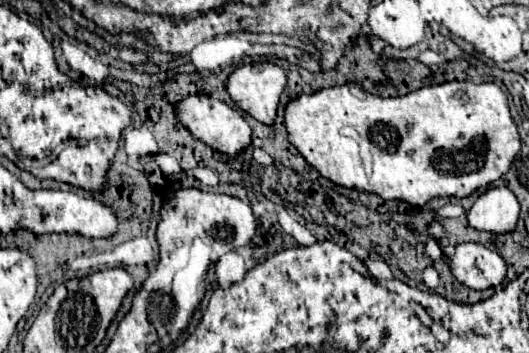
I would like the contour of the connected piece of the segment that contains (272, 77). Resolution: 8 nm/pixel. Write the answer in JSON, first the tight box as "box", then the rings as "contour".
{"box":[226,63,286,125],"contour":[[[274,63],[242,65],[226,79],[226,91],[232,101],[254,119],[272,125],[276,107],[286,87],[286,73]]]}

